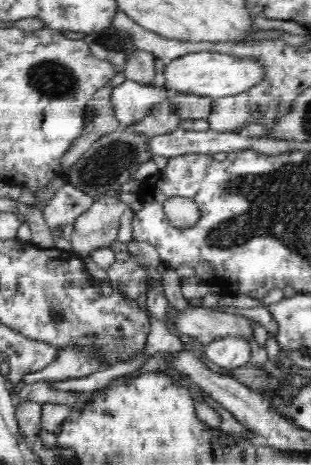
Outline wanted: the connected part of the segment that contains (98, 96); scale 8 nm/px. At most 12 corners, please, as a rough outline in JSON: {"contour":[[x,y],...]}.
{"contour":[[113,86],[96,90],[93,116],[61,158],[73,166],[102,135],[121,127],[110,101]]}

